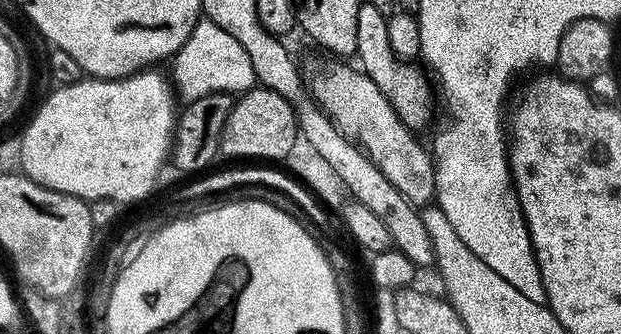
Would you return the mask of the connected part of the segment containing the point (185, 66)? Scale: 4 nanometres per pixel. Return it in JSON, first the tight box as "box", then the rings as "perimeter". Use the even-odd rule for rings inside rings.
{"box":[173,16,257,103],"perimeter":[[[206,16],[200,17],[189,40],[185,40],[183,47],[175,55],[173,65],[173,86],[184,103],[195,102],[201,96],[209,96],[213,92],[238,96],[256,89],[257,86],[249,52],[245,52],[241,43],[234,36],[229,36],[225,28]]]}

